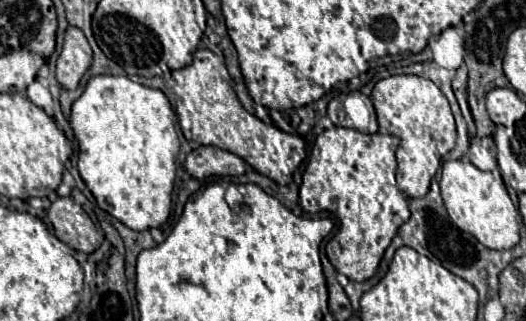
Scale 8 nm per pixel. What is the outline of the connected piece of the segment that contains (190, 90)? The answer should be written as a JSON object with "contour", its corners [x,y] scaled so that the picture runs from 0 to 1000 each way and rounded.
{"contour":[[[376,153],[363,202],[327,224],[325,255],[321,280],[329,280],[337,302],[333,349],[356,439],[409,452],[416,464],[447,477],[466,495],[485,533],[530,576],[546,576],[553,564],[557,533],[580,495],[580,439],[565,421],[542,414],[519,389],[492,377],[485,358],[458,333],[437,265],[424,171],[409,168],[397,153]]]}

